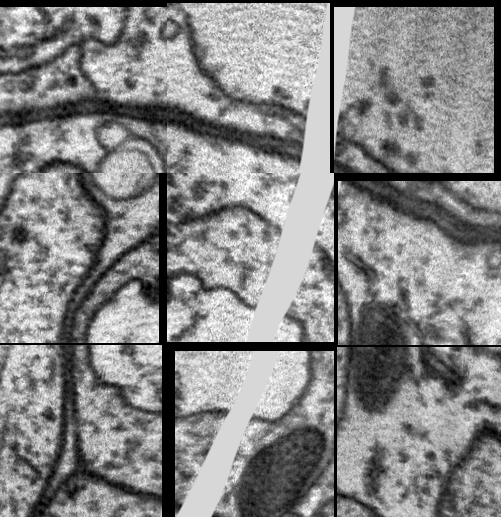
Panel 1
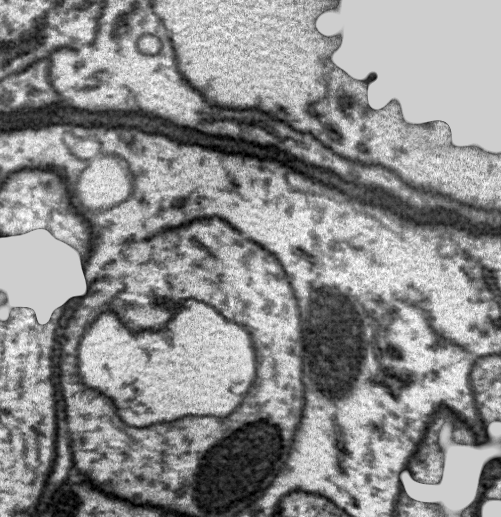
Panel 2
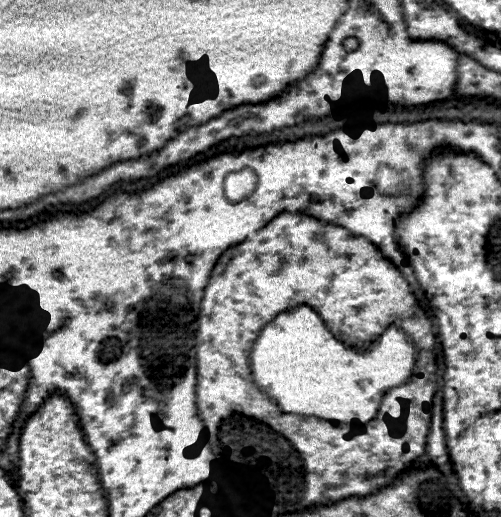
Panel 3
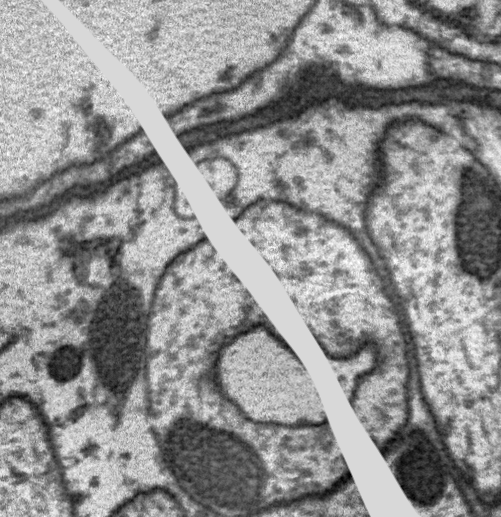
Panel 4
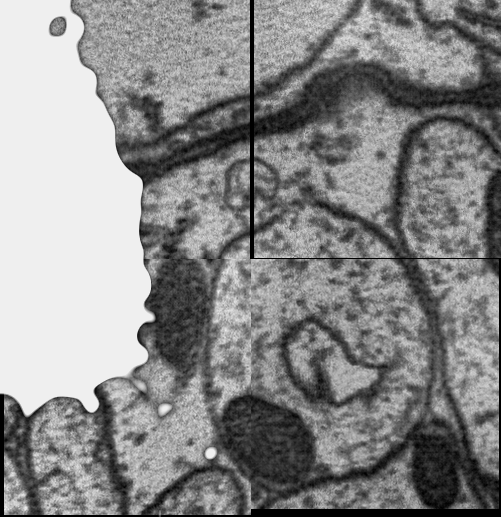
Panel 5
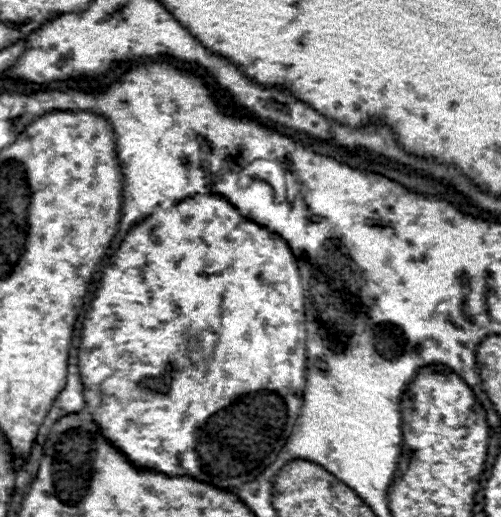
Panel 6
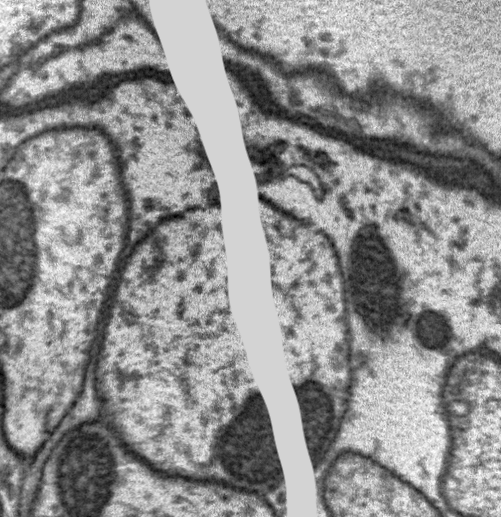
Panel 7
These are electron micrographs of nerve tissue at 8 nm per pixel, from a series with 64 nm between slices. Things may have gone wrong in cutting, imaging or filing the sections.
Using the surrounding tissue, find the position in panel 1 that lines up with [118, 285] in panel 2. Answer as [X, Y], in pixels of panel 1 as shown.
[140, 267]

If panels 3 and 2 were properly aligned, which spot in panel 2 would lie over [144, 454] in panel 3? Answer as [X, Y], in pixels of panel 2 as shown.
[356, 454]

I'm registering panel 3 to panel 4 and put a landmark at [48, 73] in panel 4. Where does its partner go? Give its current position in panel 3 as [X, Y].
[94, 62]

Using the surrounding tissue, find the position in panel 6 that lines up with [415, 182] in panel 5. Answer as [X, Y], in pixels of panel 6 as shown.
[97, 180]

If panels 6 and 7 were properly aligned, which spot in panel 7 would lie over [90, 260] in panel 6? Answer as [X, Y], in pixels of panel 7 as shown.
[98, 283]

